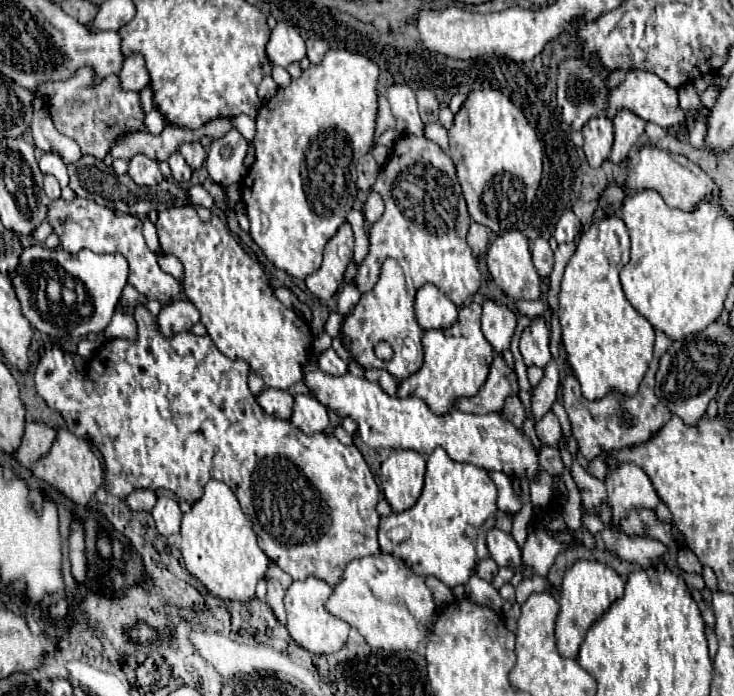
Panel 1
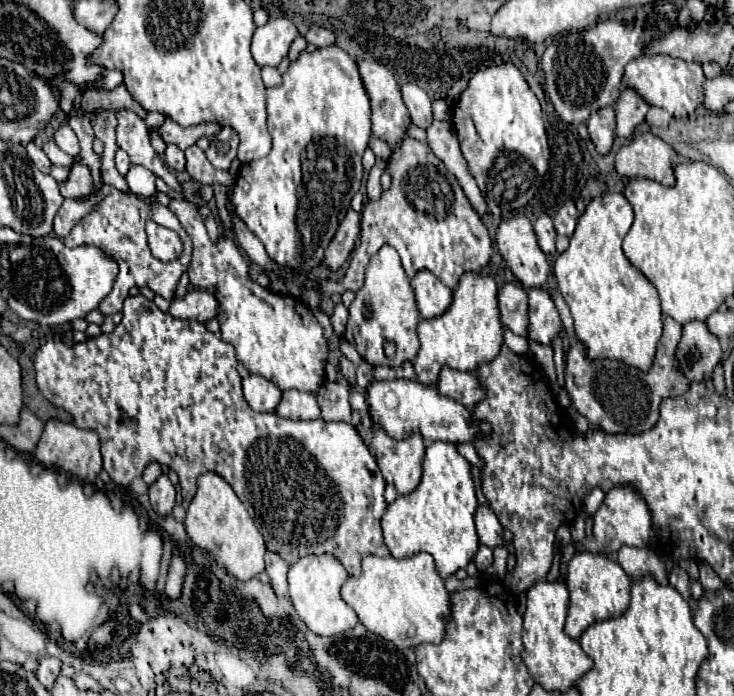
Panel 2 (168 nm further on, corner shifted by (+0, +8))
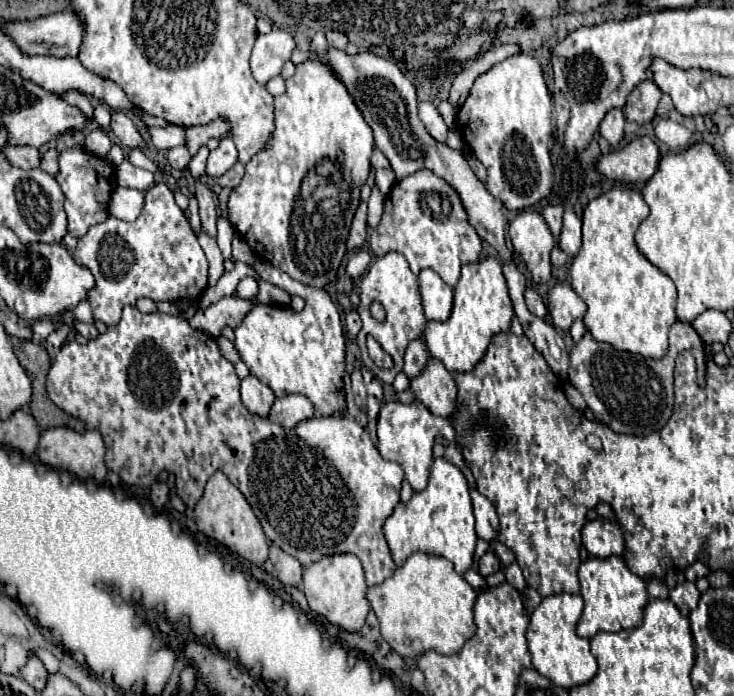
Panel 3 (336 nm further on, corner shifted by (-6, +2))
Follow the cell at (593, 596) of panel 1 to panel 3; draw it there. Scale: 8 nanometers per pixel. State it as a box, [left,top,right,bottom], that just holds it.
[576,557,648,639]

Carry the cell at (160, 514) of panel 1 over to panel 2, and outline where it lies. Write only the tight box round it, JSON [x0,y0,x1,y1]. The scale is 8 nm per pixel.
[150,473,176,517]

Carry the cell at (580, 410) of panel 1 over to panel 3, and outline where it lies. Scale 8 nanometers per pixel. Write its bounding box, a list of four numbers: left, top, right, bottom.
[570,321,706,435]

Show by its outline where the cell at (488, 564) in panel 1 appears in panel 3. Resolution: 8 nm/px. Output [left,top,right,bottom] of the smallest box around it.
[478,551,502,577]

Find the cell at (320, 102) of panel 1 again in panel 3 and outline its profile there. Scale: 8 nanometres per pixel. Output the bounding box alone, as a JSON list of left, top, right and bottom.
[228,59,374,289]

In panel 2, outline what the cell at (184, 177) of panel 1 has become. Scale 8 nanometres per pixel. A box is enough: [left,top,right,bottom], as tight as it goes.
[164,145,186,171]

